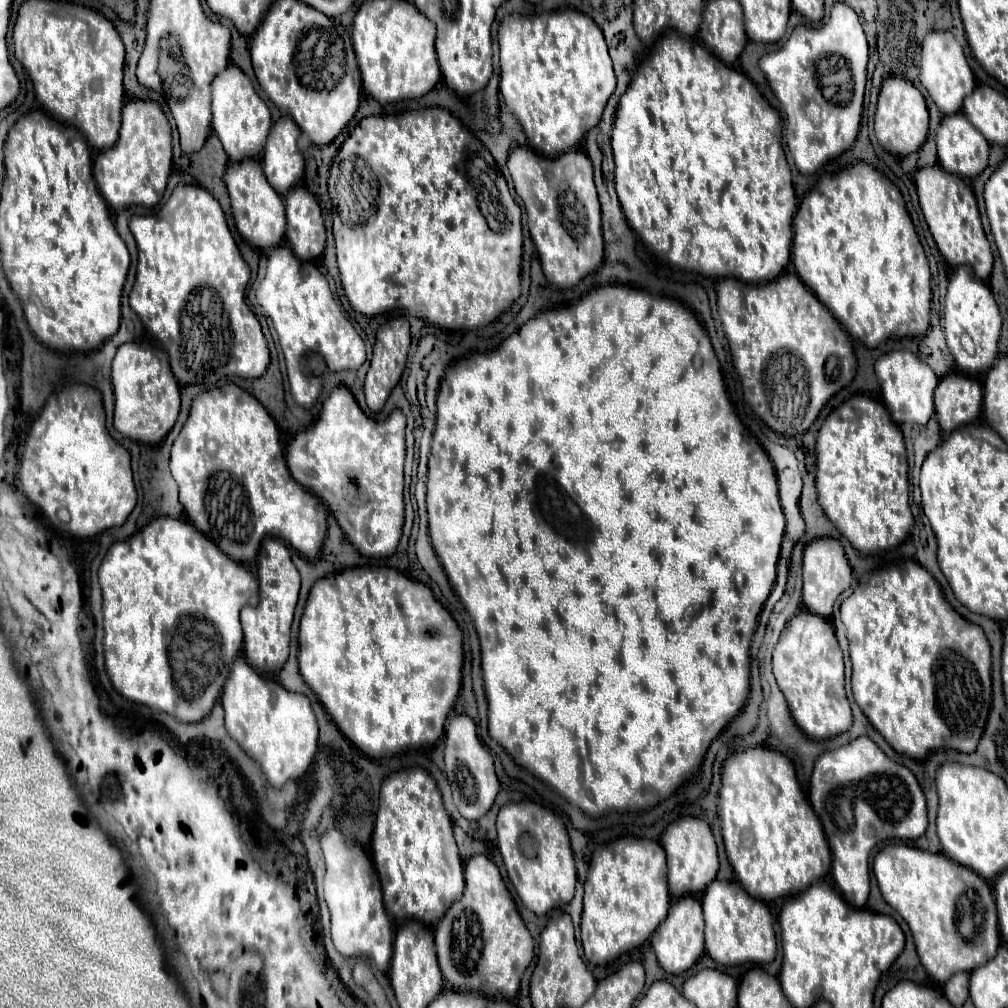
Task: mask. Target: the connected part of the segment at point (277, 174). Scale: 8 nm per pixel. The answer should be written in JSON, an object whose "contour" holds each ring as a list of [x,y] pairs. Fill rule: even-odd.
{"contour":[[[284,116],[272,126],[266,142],[266,152],[262,158],[264,174],[280,196],[298,186],[304,176],[304,158],[296,144],[298,134],[300,130],[294,120]]]}

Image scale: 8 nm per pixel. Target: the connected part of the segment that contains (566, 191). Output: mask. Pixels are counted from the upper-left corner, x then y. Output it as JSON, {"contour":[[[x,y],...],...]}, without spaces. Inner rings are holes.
{"contour":[[[518,146],[508,156],[508,170],[516,194],[526,206],[528,230],[548,282],[562,290],[574,288],[600,266],[604,256],[600,204],[588,156],[580,150],[570,150],[554,160],[546,160],[528,146]]]}

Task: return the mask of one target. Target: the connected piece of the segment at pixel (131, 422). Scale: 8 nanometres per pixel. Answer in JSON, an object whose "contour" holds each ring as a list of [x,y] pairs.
{"contour":[[[122,344],[112,360],[112,388],[116,398],[114,428],[122,436],[136,442],[160,444],[174,426],[180,412],[178,382],[170,372],[166,352],[154,344]]]}

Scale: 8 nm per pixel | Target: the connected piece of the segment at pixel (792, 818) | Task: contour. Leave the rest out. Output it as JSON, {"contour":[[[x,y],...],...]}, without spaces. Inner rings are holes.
{"contour":[[[760,746],[742,754],[732,754],[722,772],[718,816],[724,848],[736,880],[752,898],[762,902],[784,898],[806,890],[814,880],[820,880],[830,872],[830,848],[822,836],[822,826],[796,782],[792,762],[784,754]]]}

